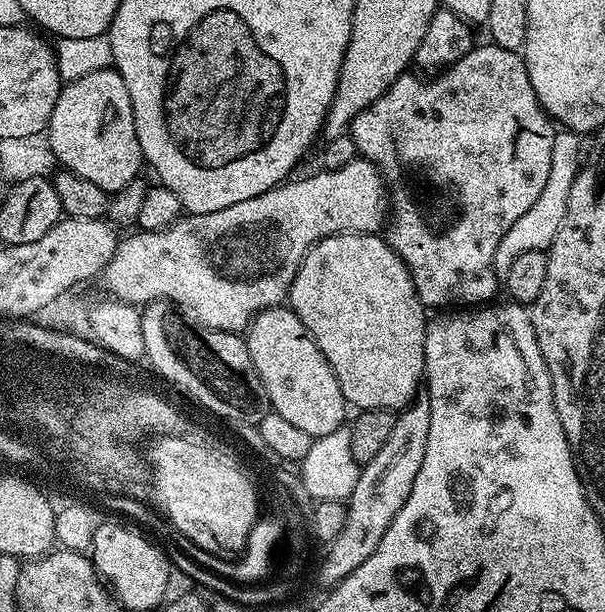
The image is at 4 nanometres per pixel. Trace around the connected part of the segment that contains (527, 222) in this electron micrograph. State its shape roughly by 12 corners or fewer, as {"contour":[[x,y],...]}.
{"contour":[[581,134],[554,135],[550,176],[510,231],[492,265],[510,271],[526,251],[547,251],[562,227],[582,168]]}

